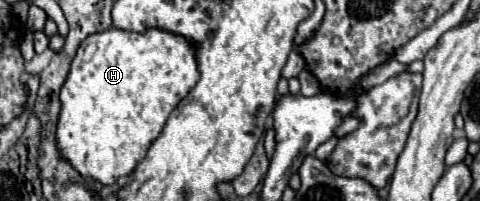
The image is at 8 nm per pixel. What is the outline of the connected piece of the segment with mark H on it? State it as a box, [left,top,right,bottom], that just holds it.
[57,28,199,184]

